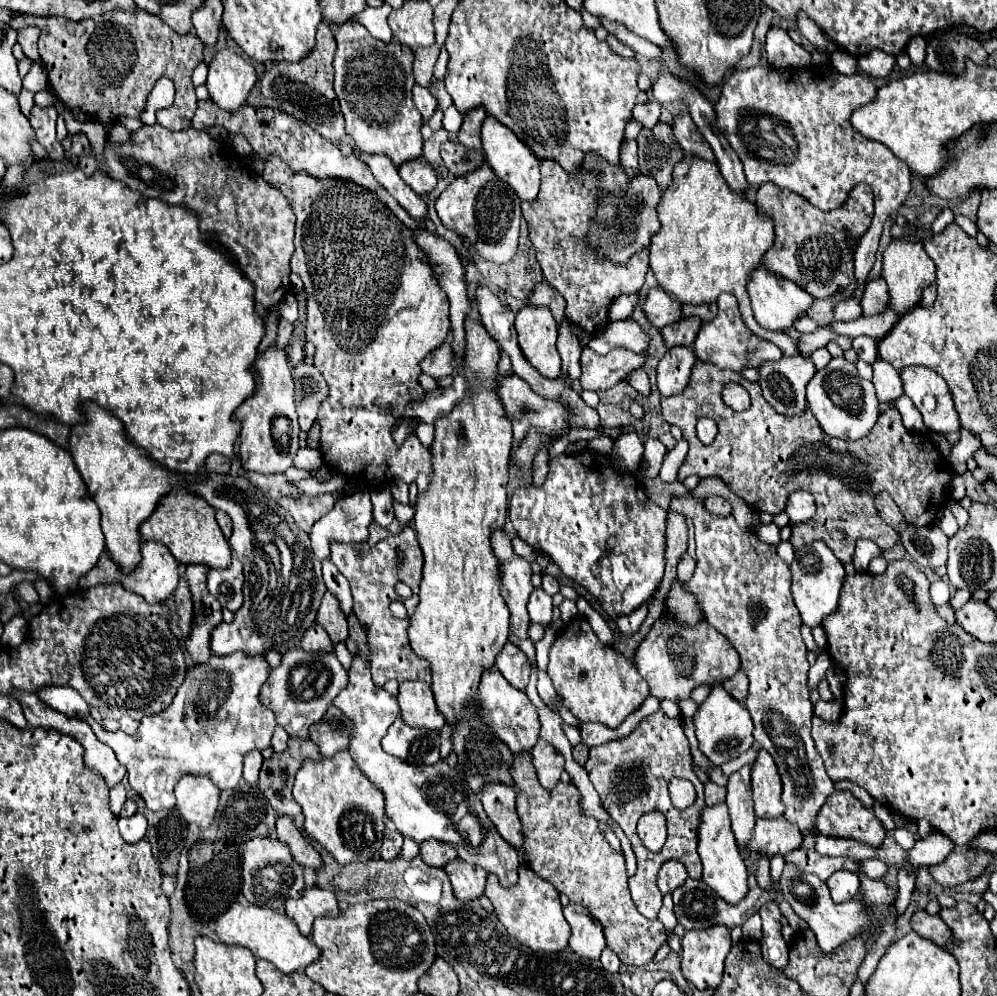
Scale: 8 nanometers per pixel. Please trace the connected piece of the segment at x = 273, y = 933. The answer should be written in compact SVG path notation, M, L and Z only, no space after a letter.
M234 902L218 920L216 920L216 932L218 938L224 944L238 944L252 950L254 958L270 960L280 972L290 974L296 970L304 970L308 964L316 962L320 958L320 948L312 944L308 936L302 936L296 928L296 922L288 914L274 912L272 908L264 906L242 906L240 902Z

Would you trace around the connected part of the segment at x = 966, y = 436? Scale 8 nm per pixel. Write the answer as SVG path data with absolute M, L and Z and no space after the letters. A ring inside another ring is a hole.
M966 428L961 429L960 435L959 442L952 447L949 465L957 474L962 475L967 469L967 460L981 447L981 439Z

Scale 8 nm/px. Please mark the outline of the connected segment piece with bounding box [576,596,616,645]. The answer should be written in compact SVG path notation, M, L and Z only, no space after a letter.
M581 596L576 600L576 605L578 608L578 612L585 615L585 619L589 622L596 636L598 636L601 642L604 644L613 645L615 642L615 638L612 630L608 627L604 619L600 616L596 610L590 606L585 598Z

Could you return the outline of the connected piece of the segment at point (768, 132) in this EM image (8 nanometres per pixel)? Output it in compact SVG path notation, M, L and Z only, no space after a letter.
M768 64L764 66L754 66L748 70L734 72L722 88L722 96L716 102L716 122L720 132L728 138L732 148L738 152L746 180L750 188L760 188L766 182L778 184L780 188L790 188L810 200L812 206L820 210L834 210L840 208L848 192L852 190L854 184L866 182L872 186L874 192L874 215L870 227L864 235L860 237L859 244L856 246L856 280L858 288L854 294L862 294L864 286L868 282L868 272L875 262L878 249L878 242L882 233L882 226L888 220L890 214L894 214L906 200L910 192L910 168L904 164L900 158L892 154L890 148L876 140L868 140L866 136L860 136L856 128L850 124L850 114L854 108L862 106L864 102L872 102L876 98L876 84L870 76L866 74L852 74L844 76L840 74L834 66L812 66L808 70L776 70Z

